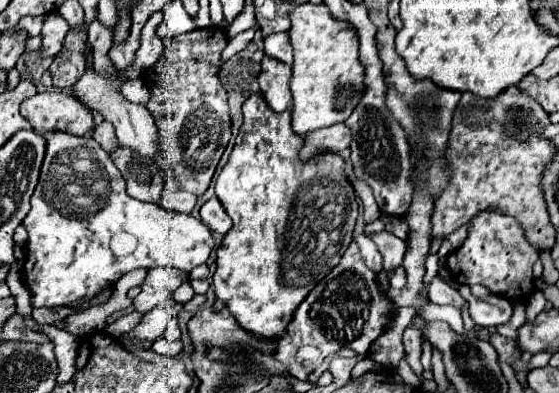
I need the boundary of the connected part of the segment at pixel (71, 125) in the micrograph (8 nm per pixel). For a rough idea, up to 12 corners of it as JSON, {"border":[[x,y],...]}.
{"border":[[48,90],[22,102],[38,134],[86,136],[92,110],[74,94]]}

